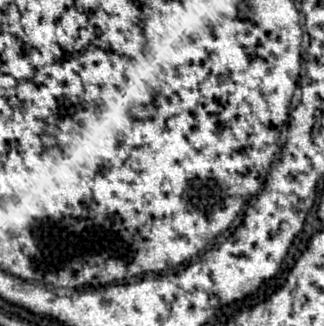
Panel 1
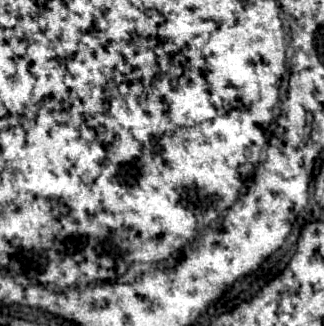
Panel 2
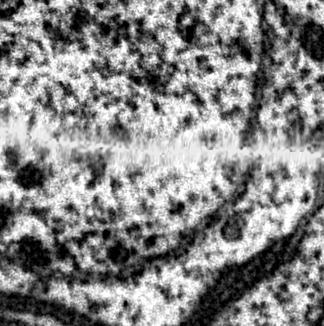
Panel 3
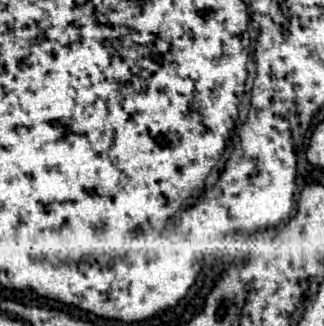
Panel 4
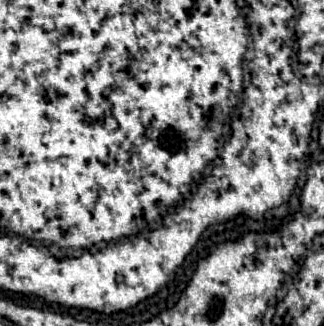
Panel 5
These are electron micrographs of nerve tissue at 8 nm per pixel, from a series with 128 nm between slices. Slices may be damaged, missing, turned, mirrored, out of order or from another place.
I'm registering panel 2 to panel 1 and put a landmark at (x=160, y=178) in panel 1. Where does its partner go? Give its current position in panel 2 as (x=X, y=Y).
(x=153, y=183)

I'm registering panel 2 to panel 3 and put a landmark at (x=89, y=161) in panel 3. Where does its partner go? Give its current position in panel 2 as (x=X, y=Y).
(x=79, y=163)

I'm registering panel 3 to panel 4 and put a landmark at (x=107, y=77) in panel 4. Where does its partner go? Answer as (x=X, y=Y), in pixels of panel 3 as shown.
(x=106, y=76)

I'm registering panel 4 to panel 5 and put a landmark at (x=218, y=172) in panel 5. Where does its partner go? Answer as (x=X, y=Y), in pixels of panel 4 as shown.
(x=209, y=172)

